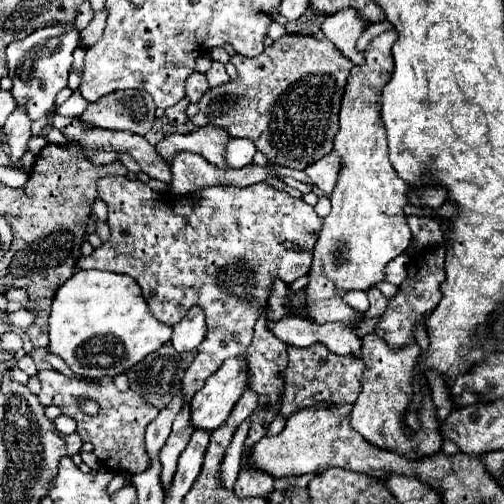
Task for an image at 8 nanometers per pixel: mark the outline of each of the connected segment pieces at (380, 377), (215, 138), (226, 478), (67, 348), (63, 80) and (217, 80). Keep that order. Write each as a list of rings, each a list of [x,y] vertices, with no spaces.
[[[367,334],[363,338],[361,358],[365,360],[365,374],[363,374],[363,388],[353,404],[351,412],[351,424],[353,428],[371,444],[393,450],[399,454],[405,454],[407,458],[415,456],[431,456],[441,450],[441,434],[439,434],[439,422],[435,416],[435,406],[431,402],[431,396],[425,396],[421,402],[421,428],[413,434],[405,434],[403,426],[403,414],[407,412],[407,406],[413,400],[413,388],[411,388],[411,372],[415,372],[417,356],[421,354],[421,348],[417,342],[411,342],[399,350],[391,348],[385,340],[381,340],[377,334]]]
[[[203,126],[191,134],[169,134],[155,146],[155,150],[167,164],[173,164],[173,158],[179,152],[195,152],[201,154],[207,162],[227,168],[223,156],[227,140],[229,132],[225,132],[225,128]]]
[[[246,419],[235,432],[233,436],[233,442],[225,454],[225,460],[223,460],[223,466],[221,466],[221,478],[223,478],[223,484],[227,490],[233,490],[233,484],[237,480],[237,474],[239,474],[239,462],[241,462],[241,452],[243,452],[243,442],[247,438],[247,432],[250,428],[250,420]]]
[[[101,270],[75,272],[53,298],[49,352],[63,358],[75,374],[85,378],[115,378],[127,372],[171,338],[171,326],[159,322],[149,312],[147,300],[141,294],[139,284],[131,276]]]
[[[55,24],[51,28],[35,30],[25,40],[11,42],[7,46],[7,66],[9,78],[13,80],[11,94],[17,106],[27,106],[31,120],[41,120],[47,116],[49,108],[55,104],[59,90],[67,86],[67,74],[73,62],[73,50],[79,46],[79,32],[75,24]]]
[[[213,62],[211,70],[205,76],[209,80],[209,86],[221,86],[221,84],[225,84],[229,80],[229,76],[225,72],[225,66],[221,62]]]

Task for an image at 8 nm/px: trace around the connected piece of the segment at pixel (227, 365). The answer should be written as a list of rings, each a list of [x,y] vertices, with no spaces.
[[[243,358],[225,360],[223,366],[211,374],[205,380],[205,386],[193,396],[191,424],[203,430],[219,428],[247,388],[247,364],[243,364]]]

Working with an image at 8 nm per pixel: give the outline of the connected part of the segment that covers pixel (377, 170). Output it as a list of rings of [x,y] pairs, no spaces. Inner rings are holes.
[[[395,30],[375,36],[365,48],[365,64],[353,66],[347,78],[345,96],[341,102],[339,132],[333,148],[333,152],[343,158],[343,168],[331,194],[333,210],[325,218],[315,244],[309,284],[305,286],[305,314],[309,320],[319,320],[319,324],[357,324],[365,320],[363,314],[353,312],[353,308],[345,304],[345,292],[367,292],[383,282],[385,266],[403,254],[411,244],[411,232],[403,216],[409,184],[397,176],[389,162],[387,132],[381,120],[381,90],[393,72],[391,46],[395,40]]]

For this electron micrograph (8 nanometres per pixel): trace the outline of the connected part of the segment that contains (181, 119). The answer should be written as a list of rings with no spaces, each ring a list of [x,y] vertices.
[[[183,98],[181,102],[177,102],[175,106],[171,106],[171,108],[165,110],[165,116],[167,116],[167,120],[169,120],[173,126],[177,126],[177,124],[185,124],[185,122],[187,122],[187,114],[185,114],[187,104],[189,104],[189,100]]]

